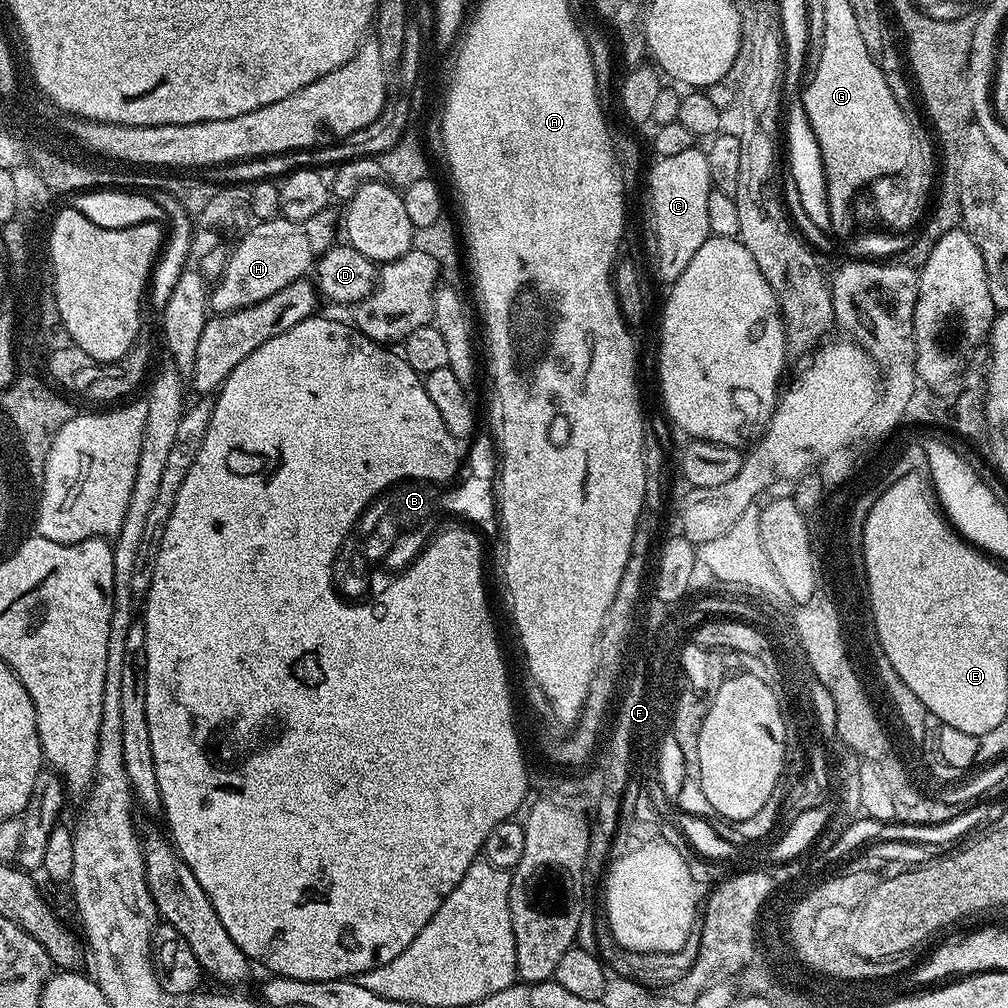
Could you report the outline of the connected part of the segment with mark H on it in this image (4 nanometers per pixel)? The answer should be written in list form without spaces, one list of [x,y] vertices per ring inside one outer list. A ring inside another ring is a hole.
[[[324,209],[302,222],[279,216],[253,223],[239,237],[240,242],[236,248],[233,247],[222,277],[215,283],[216,288],[211,289],[211,309],[215,313],[223,314],[242,309],[246,305],[255,305],[276,294],[290,282],[307,275],[320,257],[337,241],[336,226],[339,227],[340,218],[333,210]]]

